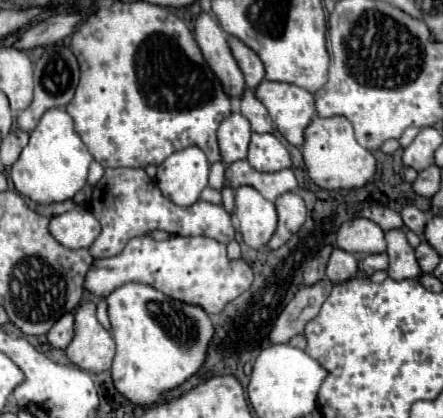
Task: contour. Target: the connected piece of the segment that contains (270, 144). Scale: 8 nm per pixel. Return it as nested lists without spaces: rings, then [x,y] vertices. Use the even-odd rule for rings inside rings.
[[[252,133],[246,159],[256,171],[268,171],[268,173],[274,173],[292,165],[288,149],[272,133],[264,133],[264,135]]]

